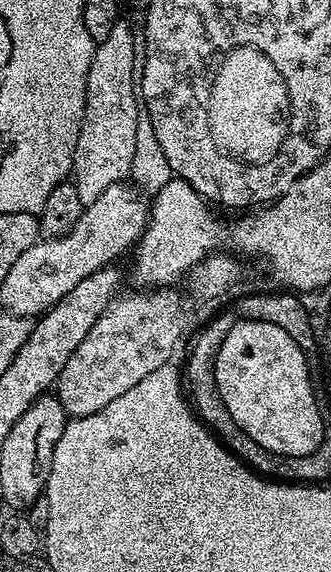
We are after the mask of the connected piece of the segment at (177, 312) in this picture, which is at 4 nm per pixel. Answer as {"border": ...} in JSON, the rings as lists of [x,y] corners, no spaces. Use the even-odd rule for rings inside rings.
{"border":[[[155,287],[150,291],[137,291],[133,297],[116,300],[110,309],[99,317],[97,323],[81,339],[77,351],[69,355],[69,363],[61,371],[58,381],[53,386],[54,396],[58,397],[61,407],[67,412],[68,418],[84,417],[93,415],[113,399],[118,399],[120,395],[125,395],[125,391],[130,391],[132,387],[137,387],[145,375],[153,375],[157,367],[168,364],[172,360],[175,348],[179,345],[179,340],[183,337],[183,332],[187,329],[187,305],[183,302],[180,290],[175,287]]]}

